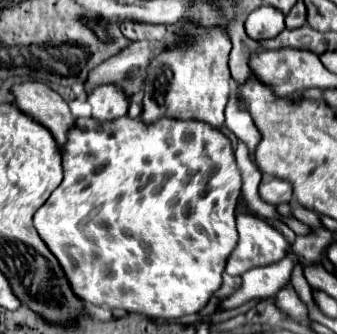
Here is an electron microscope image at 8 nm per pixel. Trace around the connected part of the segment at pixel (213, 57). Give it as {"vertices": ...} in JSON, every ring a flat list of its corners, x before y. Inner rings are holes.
{"vertices":[[182,22,182,34,194,38,190,42,178,42,172,50,164,50,150,60,144,82,142,122,152,124,164,116,174,120,196,120,222,130,232,80,228,70,228,54,232,50,230,38,222,28,198,28,190,22]]}

